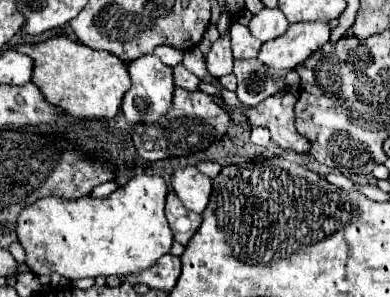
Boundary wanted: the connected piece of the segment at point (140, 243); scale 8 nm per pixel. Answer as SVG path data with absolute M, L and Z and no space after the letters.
M136 176L106 198L84 196L80 200L70 200L70 202L60 200L56 196L40 198L36 200L36 204L28 206L20 214L20 222L16 224L20 244L26 250L26 266L38 276L42 274L48 276L52 272L58 272L68 280L112 276L112 274L126 276L152 268L164 254L170 252L174 244L174 232L164 212L166 196L168 196L168 186L162 176Z

